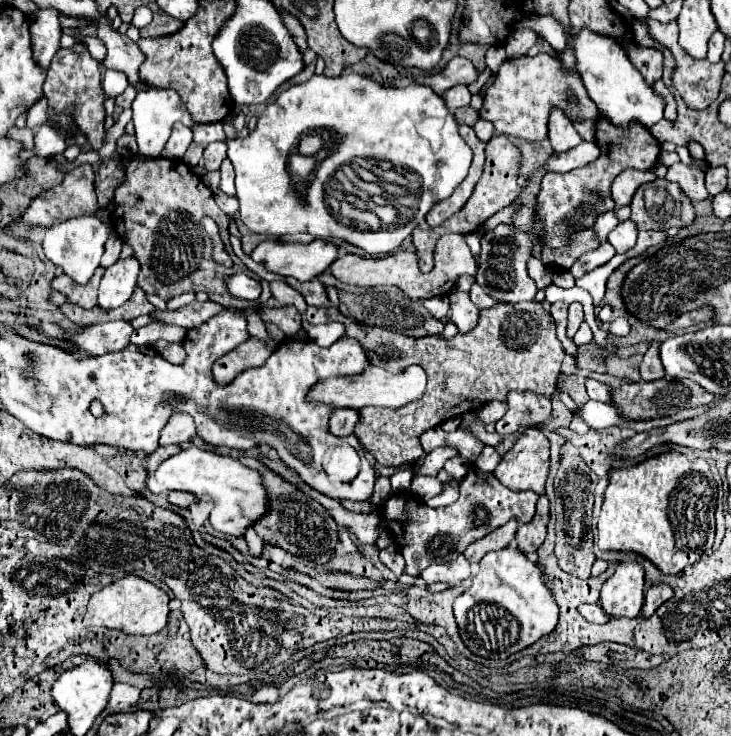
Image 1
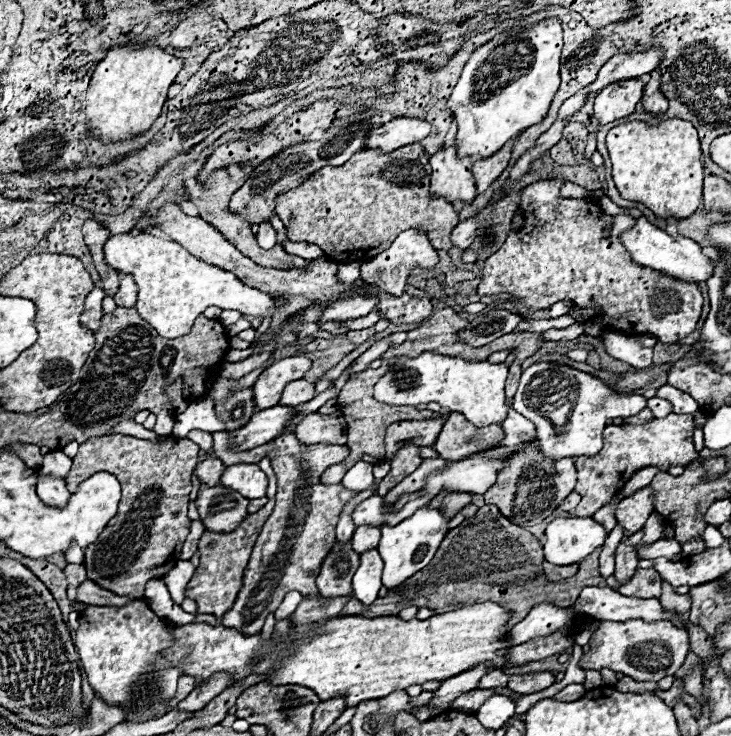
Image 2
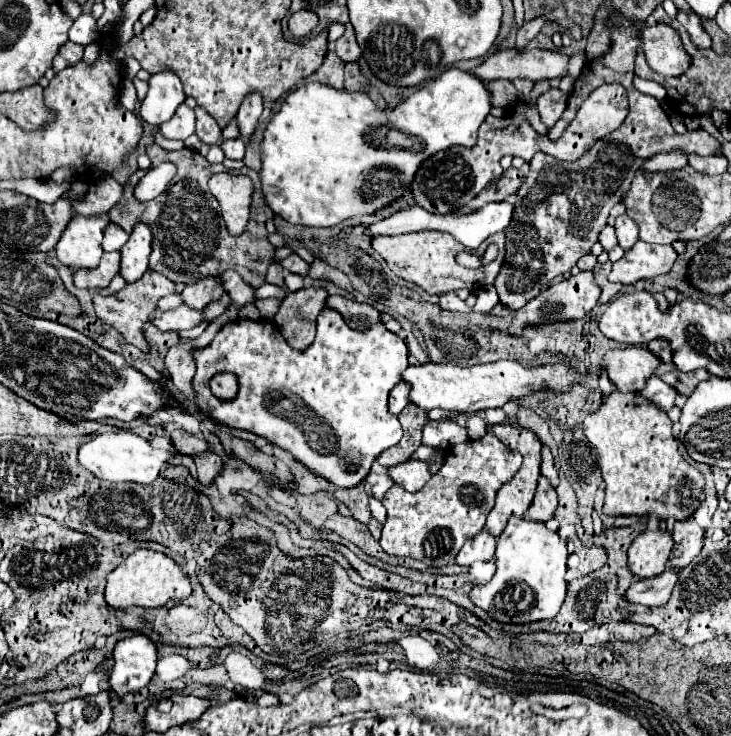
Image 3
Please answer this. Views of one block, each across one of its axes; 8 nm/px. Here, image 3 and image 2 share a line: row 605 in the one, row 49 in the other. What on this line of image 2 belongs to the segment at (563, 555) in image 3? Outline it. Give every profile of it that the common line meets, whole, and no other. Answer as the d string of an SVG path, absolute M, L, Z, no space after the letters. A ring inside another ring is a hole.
M544 18L530 28L512 26L502 30L472 52L448 102L458 124L456 146L460 156L472 156L476 160L492 156L508 140L546 116L560 86L562 46L560 18ZM496 78L500 82L496 82Z

